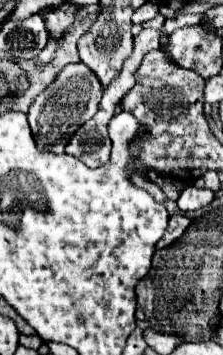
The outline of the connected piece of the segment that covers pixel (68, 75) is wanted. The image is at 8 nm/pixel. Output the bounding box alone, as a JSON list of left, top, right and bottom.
[28,62,102,154]

